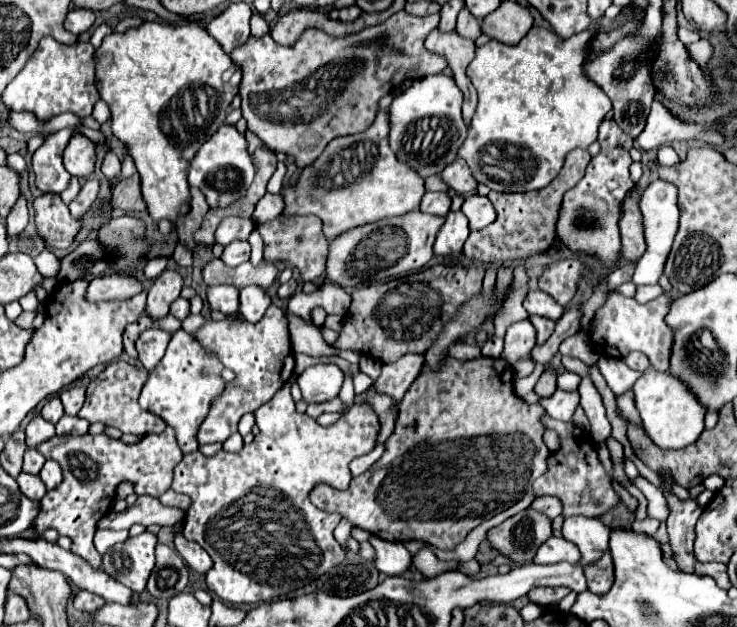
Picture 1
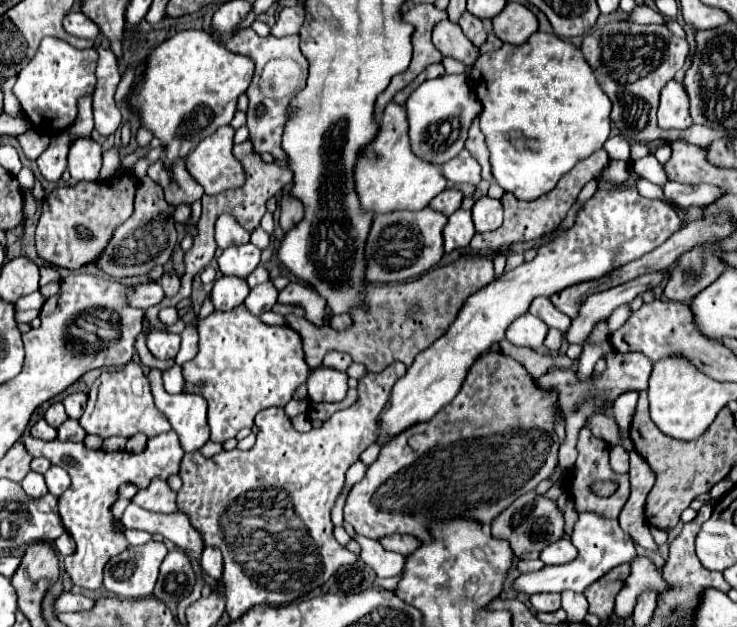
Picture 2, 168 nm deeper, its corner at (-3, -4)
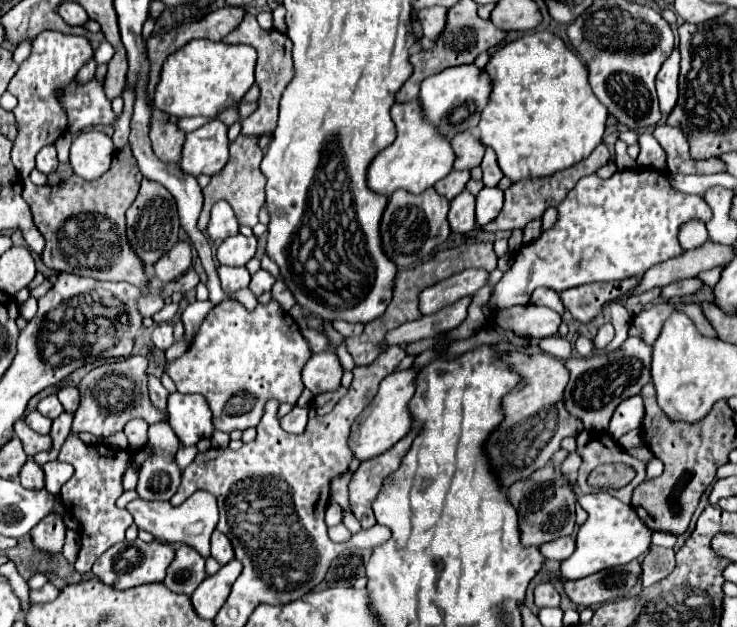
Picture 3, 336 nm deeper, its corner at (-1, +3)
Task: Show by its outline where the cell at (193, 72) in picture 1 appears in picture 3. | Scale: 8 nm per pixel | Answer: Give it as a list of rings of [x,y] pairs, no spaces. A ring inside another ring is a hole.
[[[204,38],[190,40],[162,64],[160,80],[154,88],[154,106],[172,116],[216,118],[226,108],[236,106],[254,84],[254,64],[256,52],[250,46],[232,46]]]

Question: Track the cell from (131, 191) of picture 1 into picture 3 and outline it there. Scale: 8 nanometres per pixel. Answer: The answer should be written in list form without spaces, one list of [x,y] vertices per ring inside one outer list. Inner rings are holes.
[[[144,178],[134,204],[126,212],[126,238],[130,248],[136,252],[144,266],[152,266],[178,242],[178,230],[180,224],[172,194],[160,182]]]

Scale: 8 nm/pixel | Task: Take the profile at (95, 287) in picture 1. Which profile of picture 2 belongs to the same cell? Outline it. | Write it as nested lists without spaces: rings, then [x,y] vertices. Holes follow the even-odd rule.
[[[142,283],[142,285],[136,285],[136,289],[132,291],[128,299],[132,307],[140,307],[146,311],[148,307],[164,301],[164,291],[158,283]]]

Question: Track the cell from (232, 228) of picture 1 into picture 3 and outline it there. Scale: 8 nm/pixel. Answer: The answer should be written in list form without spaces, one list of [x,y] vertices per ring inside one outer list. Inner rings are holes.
[[[216,202],[212,206],[208,236],[210,240],[226,240],[232,234],[238,234],[238,220],[228,202]]]

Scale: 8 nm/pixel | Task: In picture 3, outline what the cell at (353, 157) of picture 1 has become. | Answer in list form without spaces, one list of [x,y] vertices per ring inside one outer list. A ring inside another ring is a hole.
[[[416,100],[402,104],[396,102],[390,108],[390,114],[396,124],[398,136],[390,146],[380,150],[378,156],[372,160],[372,164],[368,166],[368,174],[366,174],[368,188],[382,196],[390,196],[400,188],[412,194],[422,194],[424,190],[432,188],[438,180],[450,174],[454,152],[450,148],[450,142],[444,136],[438,136],[438,132],[434,132],[434,128],[430,128],[426,120],[422,120]]]

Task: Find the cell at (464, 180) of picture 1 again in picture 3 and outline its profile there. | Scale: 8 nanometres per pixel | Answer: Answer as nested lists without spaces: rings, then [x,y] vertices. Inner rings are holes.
[[[460,132],[450,140],[452,150],[456,154],[454,160],[454,170],[472,170],[482,162],[484,156],[484,146],[476,140],[474,132]]]

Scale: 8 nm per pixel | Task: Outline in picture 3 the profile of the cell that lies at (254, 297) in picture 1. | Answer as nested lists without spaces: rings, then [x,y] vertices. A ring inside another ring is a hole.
[[[258,270],[258,272],[252,276],[248,288],[252,290],[254,296],[260,296],[260,294],[264,294],[264,292],[270,292],[272,286],[274,286],[274,282],[276,282],[276,278],[274,278],[272,274],[268,274],[266,270]]]

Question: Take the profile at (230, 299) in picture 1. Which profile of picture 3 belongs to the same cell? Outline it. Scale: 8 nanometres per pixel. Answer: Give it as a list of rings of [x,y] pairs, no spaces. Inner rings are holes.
[[[220,266],[218,276],[220,276],[220,282],[222,282],[222,290],[228,292],[228,294],[238,292],[242,288],[248,288],[248,284],[250,284],[250,274],[244,266],[240,266],[240,268]]]

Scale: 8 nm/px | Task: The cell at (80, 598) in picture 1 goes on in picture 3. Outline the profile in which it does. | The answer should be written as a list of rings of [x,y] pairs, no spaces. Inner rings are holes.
[[[46,584],[42,586],[40,590],[30,590],[30,602],[32,604],[38,604],[38,602],[52,602],[56,600],[56,596],[60,594],[60,590],[54,586],[54,584]]]

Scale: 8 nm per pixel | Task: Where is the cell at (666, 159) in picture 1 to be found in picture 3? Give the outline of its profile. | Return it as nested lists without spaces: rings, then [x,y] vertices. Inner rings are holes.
[[[650,132],[640,134],[640,156],[636,158],[636,162],[640,168],[652,168],[652,170],[658,170],[666,164],[666,154]]]

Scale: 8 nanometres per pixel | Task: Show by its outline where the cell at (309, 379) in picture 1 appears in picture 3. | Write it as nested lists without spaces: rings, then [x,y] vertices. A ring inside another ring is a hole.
[[[324,350],[320,354],[312,354],[310,362],[306,362],[302,370],[302,382],[312,394],[332,392],[340,388],[342,366],[334,352]]]

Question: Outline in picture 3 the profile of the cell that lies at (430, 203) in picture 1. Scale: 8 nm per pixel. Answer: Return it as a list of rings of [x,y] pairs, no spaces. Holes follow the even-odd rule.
[[[452,170],[450,176],[438,180],[438,184],[434,184],[434,190],[440,196],[444,196],[446,200],[452,200],[452,198],[456,198],[462,192],[462,188],[466,186],[468,180],[470,180],[470,172],[468,170],[462,170],[462,172]]]

